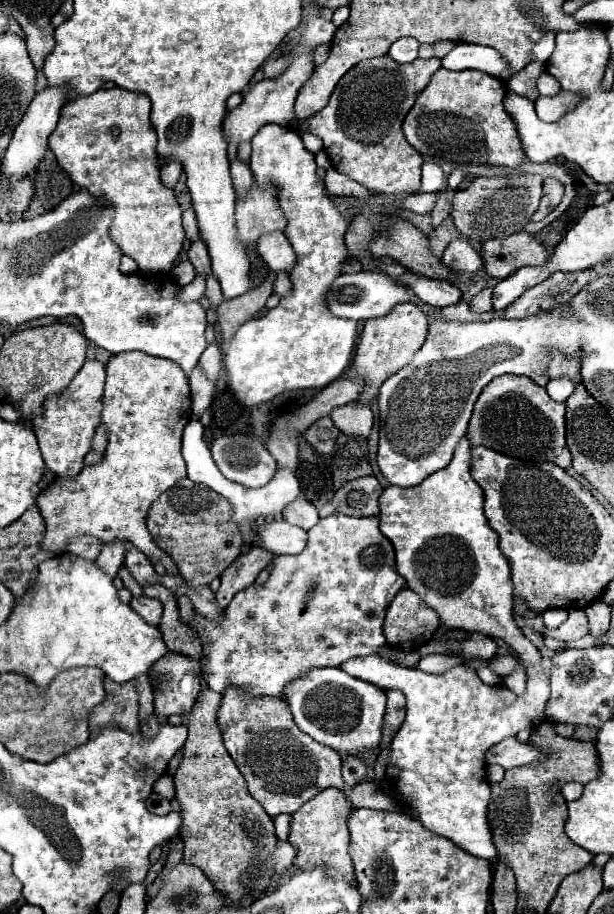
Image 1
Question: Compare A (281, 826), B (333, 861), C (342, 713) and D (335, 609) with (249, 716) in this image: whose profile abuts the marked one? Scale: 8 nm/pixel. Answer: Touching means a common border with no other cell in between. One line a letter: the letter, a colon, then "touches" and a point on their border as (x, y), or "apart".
A: touches (280, 813)
B: touches (322, 790)
C: touches (306, 733)
D: touches (249, 692)

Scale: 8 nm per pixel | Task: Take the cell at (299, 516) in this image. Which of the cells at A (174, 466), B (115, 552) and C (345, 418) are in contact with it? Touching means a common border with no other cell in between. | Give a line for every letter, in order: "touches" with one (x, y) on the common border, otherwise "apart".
A: apart
B: apart
C: apart

